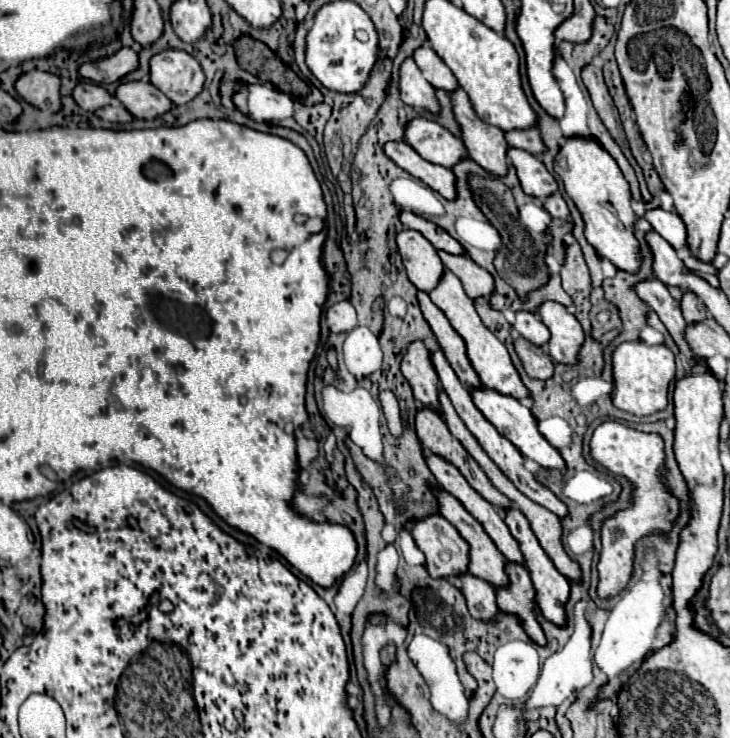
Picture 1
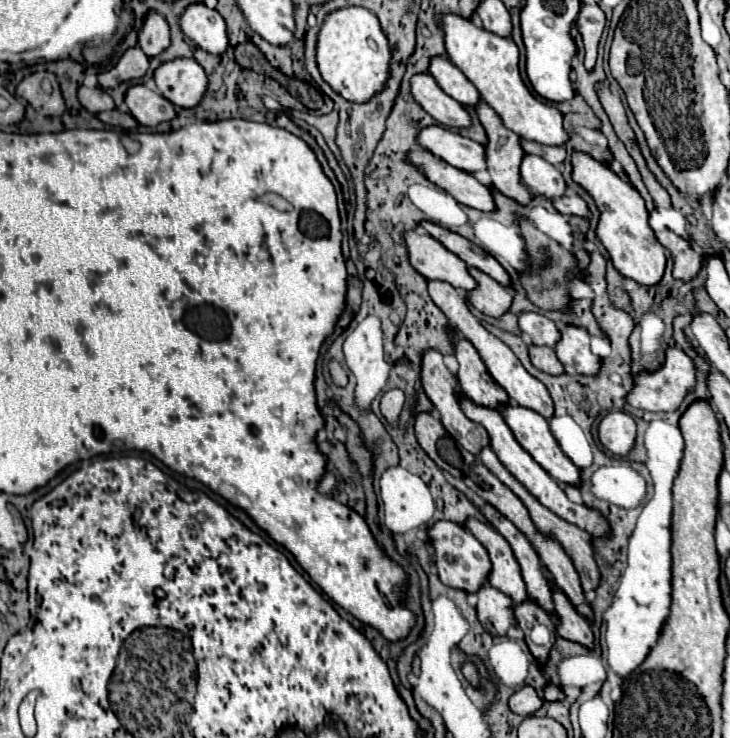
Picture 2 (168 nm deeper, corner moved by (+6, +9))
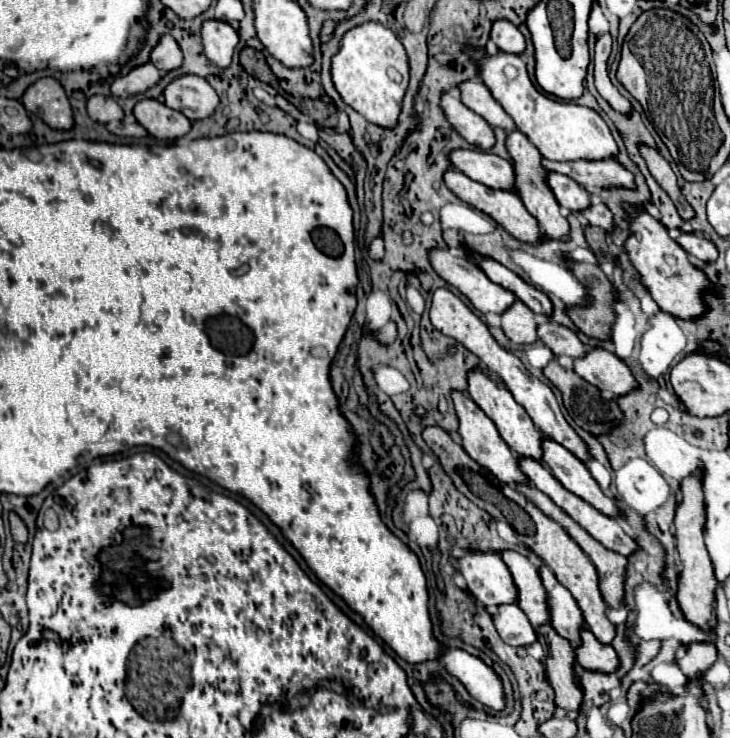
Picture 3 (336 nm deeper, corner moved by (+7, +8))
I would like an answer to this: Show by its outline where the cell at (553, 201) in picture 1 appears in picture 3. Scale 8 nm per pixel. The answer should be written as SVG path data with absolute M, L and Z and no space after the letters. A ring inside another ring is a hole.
M593 201L593 205L589 209L583 211L585 219L591 223L591 225L597 225L609 233L615 231L615 221L613 221L613 213L609 211L607 205L599 203L599 201Z

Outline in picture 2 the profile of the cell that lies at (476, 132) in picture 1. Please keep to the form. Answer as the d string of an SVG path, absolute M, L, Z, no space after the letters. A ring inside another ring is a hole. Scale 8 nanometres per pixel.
M480 100L480 102L474 106L474 110L476 110L478 120L480 120L480 124L484 126L486 136L488 136L488 144L484 146L484 150L486 150L486 172L490 174L492 184L494 184L504 196L510 196L510 198L514 198L514 200L518 200L518 202L522 202L522 204L530 202L532 192L520 182L520 174L518 174L518 166L520 166L522 156L524 156L524 150L522 150L522 146L518 144L518 136L516 136L514 132L510 132L508 128L504 128L504 124L502 124L502 120L498 118L498 114L496 114L484 100Z

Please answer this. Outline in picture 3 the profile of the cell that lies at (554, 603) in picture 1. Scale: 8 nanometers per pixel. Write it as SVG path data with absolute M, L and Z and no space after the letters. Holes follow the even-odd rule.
M581 631L583 645L575 649L577 663L587 671L597 673L615 673L619 669L619 657L611 645L599 643L591 631Z

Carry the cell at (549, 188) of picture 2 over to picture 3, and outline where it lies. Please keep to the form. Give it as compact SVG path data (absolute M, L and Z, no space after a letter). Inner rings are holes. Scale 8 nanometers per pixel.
M549 173L547 183L553 189L561 207L577 213L577 211L585 211L591 205L589 193L571 177L565 177L561 173Z

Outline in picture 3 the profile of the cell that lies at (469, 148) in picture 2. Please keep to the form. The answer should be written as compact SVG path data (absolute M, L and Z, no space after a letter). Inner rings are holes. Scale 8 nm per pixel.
M457 149L451 153L453 167L463 171L469 179L483 183L491 189L513 191L515 189L515 171L509 161L481 151L481 149Z

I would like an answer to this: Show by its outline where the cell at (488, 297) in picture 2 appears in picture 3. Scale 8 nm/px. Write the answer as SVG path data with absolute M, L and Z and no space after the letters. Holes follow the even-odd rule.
M517 301L513 307L509 307L501 315L501 327L513 343L531 345L531 343L539 341L535 313L523 301Z

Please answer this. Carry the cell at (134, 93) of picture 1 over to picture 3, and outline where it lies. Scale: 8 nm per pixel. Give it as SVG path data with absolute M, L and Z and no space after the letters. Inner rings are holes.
M143 99L133 109L137 121L157 139L179 139L191 131L189 119L155 99Z

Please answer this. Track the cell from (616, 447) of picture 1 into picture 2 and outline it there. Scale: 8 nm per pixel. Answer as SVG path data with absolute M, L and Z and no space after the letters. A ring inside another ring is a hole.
M610 412L598 424L598 438L612 454L626 456L634 448L636 422L626 412Z

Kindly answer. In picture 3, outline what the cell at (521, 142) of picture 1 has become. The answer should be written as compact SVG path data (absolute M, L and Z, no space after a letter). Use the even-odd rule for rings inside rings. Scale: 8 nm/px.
M543 159L543 165L551 171L563 173L563 175L567 175L567 177L571 177L577 183L587 185L587 187L595 187L595 189L617 189L617 187L635 189L635 175L615 159L567 161L567 163Z

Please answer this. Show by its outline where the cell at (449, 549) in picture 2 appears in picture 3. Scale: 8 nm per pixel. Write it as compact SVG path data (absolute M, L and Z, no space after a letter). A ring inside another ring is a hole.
M471 553L459 559L459 571L471 593L487 607L517 603L517 587L513 577L497 553Z

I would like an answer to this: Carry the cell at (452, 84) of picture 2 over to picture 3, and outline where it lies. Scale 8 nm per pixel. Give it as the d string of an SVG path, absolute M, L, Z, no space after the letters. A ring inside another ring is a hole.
M473 79L473 81L465 81L459 87L461 93L461 101L465 107L469 107L471 111L475 111L477 115L481 115L489 125L493 127L501 127L507 133L515 131L515 121L505 113L505 109L493 99L491 91L487 89L487 85L481 79Z

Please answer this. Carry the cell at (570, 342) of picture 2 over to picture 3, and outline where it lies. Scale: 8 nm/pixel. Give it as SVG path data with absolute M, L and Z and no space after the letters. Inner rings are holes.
M601 347L589 349L587 357L573 361L573 367L579 377L600 389L607 401L623 397L639 387L631 369L617 355Z

